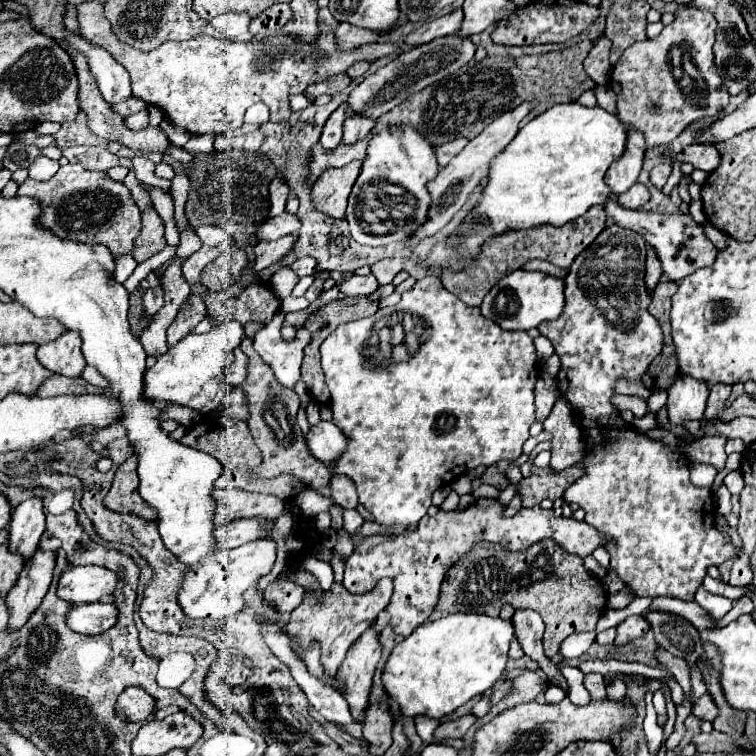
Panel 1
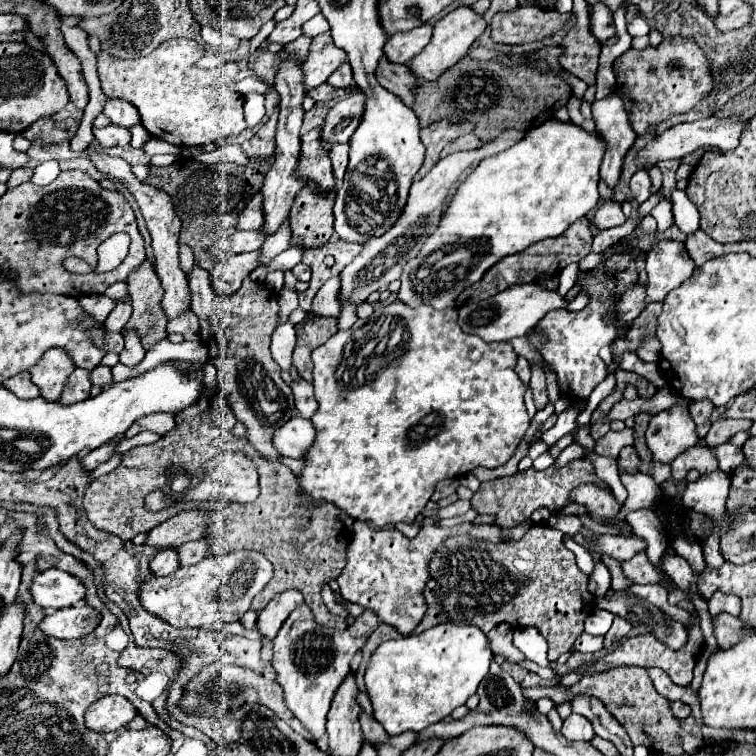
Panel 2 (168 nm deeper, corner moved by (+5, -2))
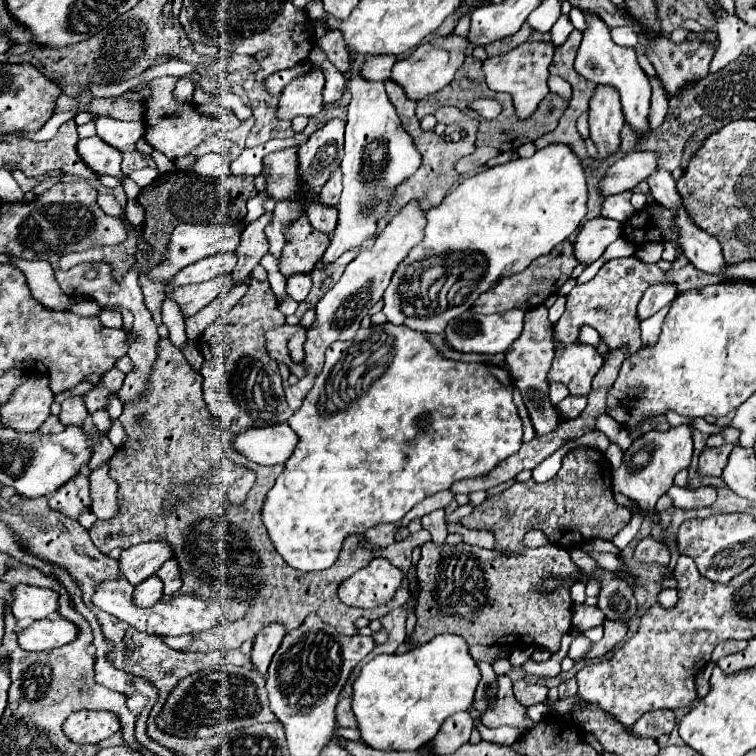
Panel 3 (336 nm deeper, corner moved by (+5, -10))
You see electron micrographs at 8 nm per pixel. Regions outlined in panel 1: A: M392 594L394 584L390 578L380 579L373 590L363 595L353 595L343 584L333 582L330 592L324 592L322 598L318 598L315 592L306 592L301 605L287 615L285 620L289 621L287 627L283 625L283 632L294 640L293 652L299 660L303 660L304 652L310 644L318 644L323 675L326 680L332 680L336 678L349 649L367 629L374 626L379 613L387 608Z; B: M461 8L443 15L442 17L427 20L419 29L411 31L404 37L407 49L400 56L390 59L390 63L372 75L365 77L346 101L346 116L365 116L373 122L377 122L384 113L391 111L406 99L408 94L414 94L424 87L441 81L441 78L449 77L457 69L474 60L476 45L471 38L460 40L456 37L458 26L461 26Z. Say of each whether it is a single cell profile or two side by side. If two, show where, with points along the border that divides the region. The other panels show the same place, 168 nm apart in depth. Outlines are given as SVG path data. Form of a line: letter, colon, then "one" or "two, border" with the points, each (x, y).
A: one
B: two, border (455, 35), (441, 36), (434, 38), (428, 43), (407, 48)

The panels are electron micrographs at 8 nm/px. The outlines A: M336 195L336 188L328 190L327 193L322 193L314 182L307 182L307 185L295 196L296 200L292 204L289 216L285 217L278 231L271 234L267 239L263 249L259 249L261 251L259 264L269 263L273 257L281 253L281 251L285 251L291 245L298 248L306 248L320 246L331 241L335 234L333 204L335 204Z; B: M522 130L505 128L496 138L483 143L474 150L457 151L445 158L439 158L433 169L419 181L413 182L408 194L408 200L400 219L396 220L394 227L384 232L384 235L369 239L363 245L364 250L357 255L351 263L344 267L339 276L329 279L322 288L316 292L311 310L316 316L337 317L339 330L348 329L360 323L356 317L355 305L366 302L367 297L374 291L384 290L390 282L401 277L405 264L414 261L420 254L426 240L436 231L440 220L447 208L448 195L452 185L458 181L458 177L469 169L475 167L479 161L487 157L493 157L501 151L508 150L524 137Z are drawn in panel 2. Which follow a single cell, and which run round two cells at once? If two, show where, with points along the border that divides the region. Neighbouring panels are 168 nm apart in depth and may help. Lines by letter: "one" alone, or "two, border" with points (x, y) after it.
A: two, border (289, 216), (291, 228), (290, 242), (292, 244)
B: two, border (339, 275), (340, 285), (337, 296), (340, 301), (341, 310), (337, 317)

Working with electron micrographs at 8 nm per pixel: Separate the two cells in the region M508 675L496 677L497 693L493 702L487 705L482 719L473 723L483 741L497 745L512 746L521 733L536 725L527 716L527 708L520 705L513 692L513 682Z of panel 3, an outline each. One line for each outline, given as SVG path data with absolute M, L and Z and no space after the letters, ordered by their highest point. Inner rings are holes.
M508 675L496 677L497 693L493 702L487 705L482 716L482 723L488 729L512 725L521 733L533 729L536 725L527 716L527 708L520 705L513 692L513 682Z
M478 721L478 723L473 724L475 725L474 727L480 732L483 741L495 743L501 747L512 746L512 743L514 743L516 739L519 739L521 735L518 728L515 728L512 725L501 725L501 727L488 729L488 727L484 727L482 721Z

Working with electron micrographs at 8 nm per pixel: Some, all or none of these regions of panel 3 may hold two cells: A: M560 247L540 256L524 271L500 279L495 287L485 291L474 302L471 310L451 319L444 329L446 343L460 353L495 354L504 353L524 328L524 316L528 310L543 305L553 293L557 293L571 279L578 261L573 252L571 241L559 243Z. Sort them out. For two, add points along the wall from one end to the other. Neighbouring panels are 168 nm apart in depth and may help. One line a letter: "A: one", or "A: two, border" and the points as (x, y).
A: two, border (471, 310), (479, 313), (492, 313), (519, 307), (525, 311)

